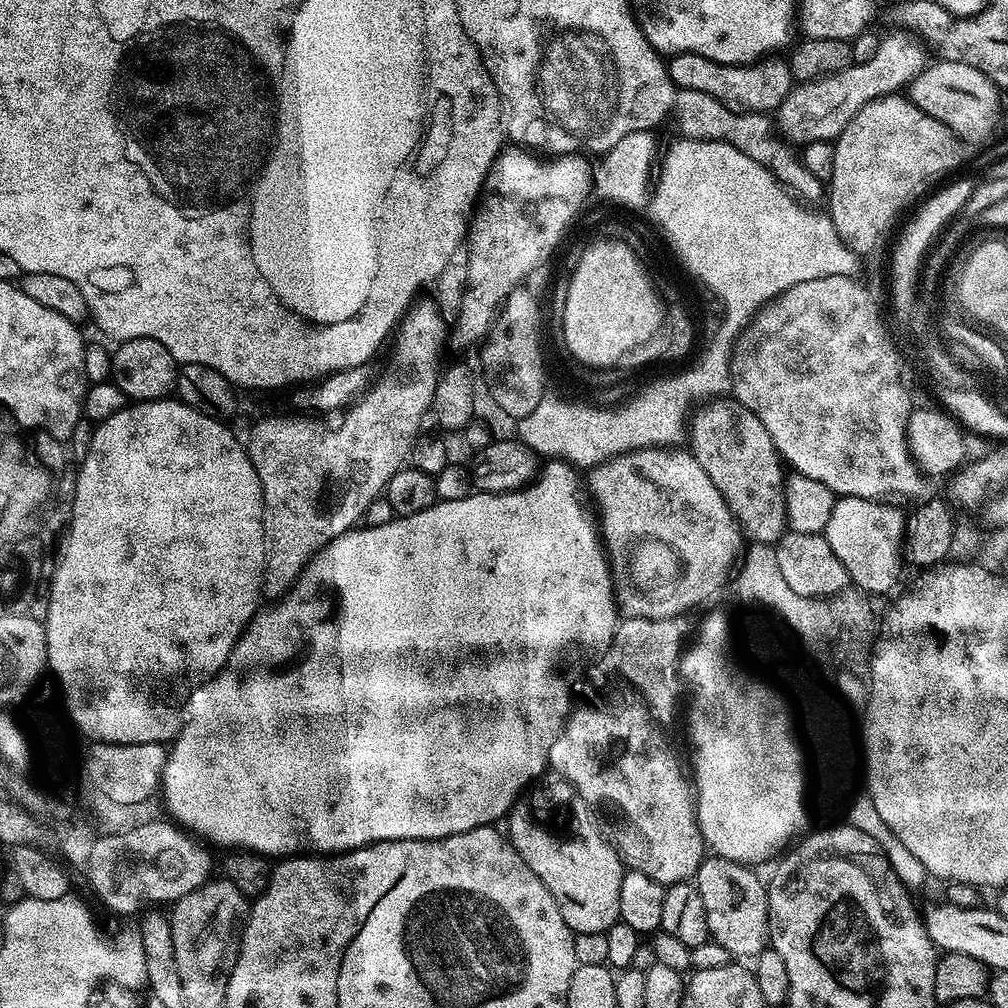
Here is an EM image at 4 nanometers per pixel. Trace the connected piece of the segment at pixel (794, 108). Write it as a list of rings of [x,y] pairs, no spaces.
[[[895,31],[883,37],[878,54],[874,54],[870,62],[852,64],[846,70],[838,70],[829,76],[797,83],[774,113],[779,135],[792,146],[835,141],[862,106],[879,96],[890,96],[907,89],[914,77],[926,67],[926,48],[911,32]]]

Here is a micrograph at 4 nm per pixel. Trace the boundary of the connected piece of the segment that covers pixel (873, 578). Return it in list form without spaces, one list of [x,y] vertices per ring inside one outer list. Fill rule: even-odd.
[[[841,496],[837,499],[834,510],[830,510],[830,522],[826,522],[823,533],[826,542],[838,557],[838,562],[846,566],[849,581],[855,587],[868,593],[884,594],[896,584],[900,576],[900,556],[902,560],[902,545],[906,540],[906,516],[883,499],[871,500],[870,498]]]

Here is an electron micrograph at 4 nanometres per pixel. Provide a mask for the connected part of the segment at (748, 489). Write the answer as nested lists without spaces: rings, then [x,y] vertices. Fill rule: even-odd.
[[[712,398],[701,403],[691,413],[690,423],[686,428],[686,440],[692,443],[690,451],[698,466],[702,466],[706,474],[710,474],[710,480],[718,486],[718,490],[731,506],[733,515],[739,520],[747,535],[757,544],[775,545],[776,541],[784,535],[788,524],[788,508],[784,505],[785,465],[760,419],[734,398],[727,399]]]

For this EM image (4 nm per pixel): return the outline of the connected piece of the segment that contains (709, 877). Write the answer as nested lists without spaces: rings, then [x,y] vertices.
[[[715,854],[700,864],[694,883],[702,894],[702,906],[706,906],[708,935],[718,946],[726,946],[729,957],[755,958],[769,947],[768,938],[768,889],[765,881],[755,876],[751,867],[727,860]]]

